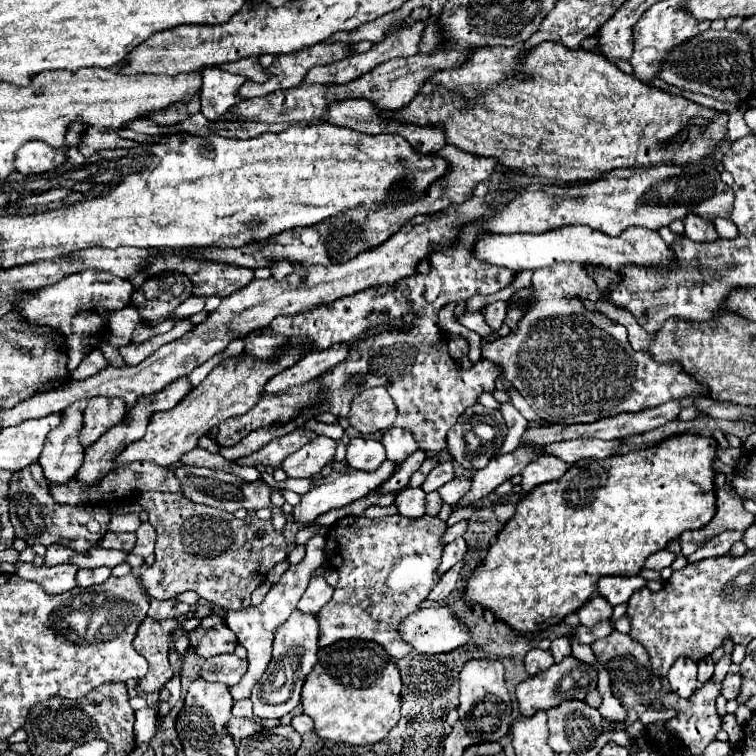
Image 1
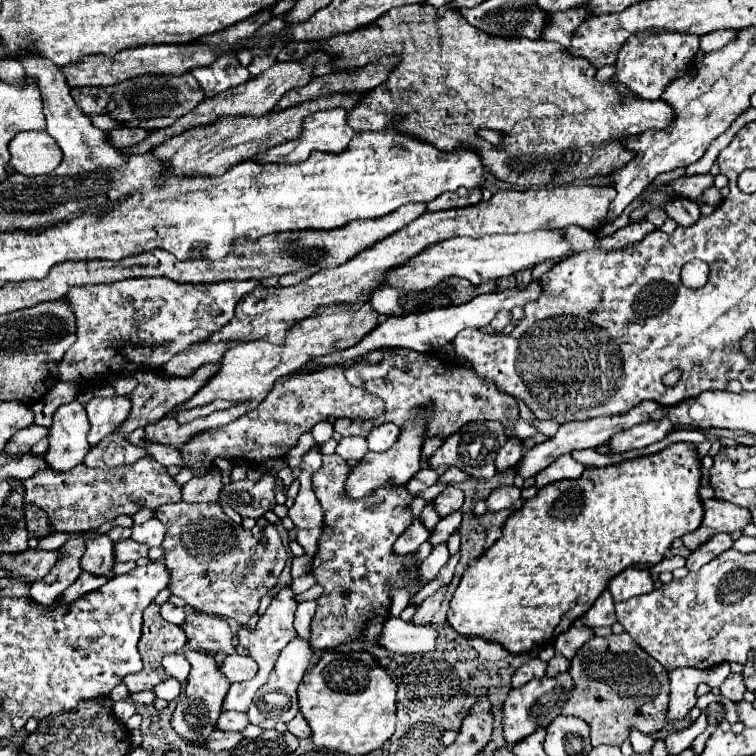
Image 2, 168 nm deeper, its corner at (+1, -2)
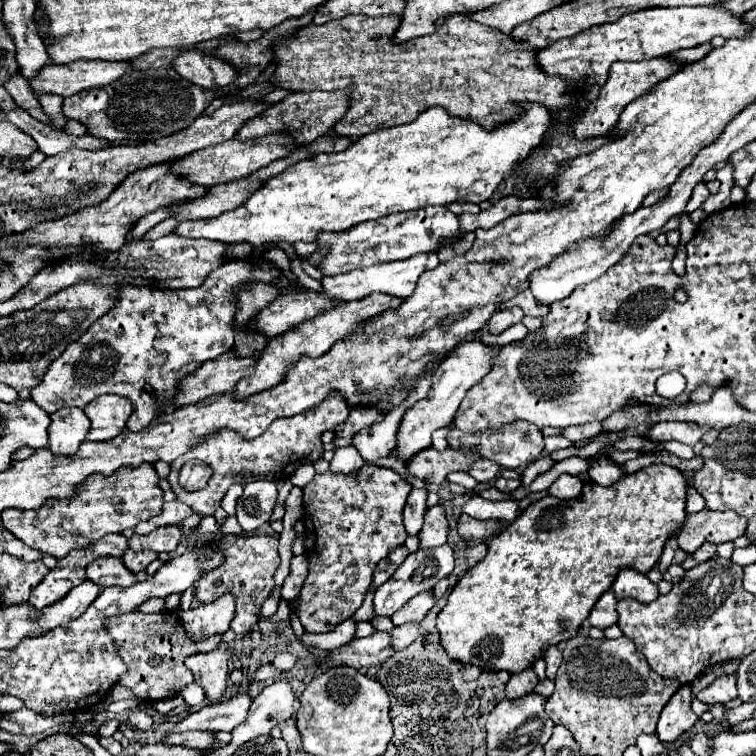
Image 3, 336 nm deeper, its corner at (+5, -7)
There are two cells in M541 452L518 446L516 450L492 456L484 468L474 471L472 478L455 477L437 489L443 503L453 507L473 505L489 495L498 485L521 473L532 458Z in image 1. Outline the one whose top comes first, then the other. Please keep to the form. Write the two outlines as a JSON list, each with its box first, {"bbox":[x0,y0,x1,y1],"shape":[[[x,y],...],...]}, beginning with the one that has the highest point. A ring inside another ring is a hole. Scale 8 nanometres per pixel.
[{"bbox":[457,446,541,507],"shape":[[[518,446],[510,453],[492,456],[484,468],[474,471],[472,485],[465,497],[457,503],[457,507],[473,505],[479,499],[483,499],[498,485],[520,474],[521,469],[539,455],[541,452],[533,448]]]},{"bbox":[437,477,472,507],"shape":[[[455,477],[451,481],[447,481],[437,489],[443,503],[448,503],[453,507],[457,507],[460,499],[465,497],[472,485],[472,479],[468,477]]]}]

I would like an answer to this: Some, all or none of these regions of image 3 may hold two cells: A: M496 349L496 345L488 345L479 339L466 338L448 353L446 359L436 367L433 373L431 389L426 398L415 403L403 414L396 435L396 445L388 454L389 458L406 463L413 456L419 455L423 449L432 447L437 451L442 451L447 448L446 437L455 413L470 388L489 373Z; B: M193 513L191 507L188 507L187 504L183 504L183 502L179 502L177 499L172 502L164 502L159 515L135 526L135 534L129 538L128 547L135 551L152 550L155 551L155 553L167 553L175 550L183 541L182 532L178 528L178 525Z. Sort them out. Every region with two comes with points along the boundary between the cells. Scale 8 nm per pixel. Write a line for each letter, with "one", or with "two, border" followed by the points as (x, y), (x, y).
A: two, border (448, 428), (443, 426), (431, 435), (432, 446)
B: two, border (177, 525), (168, 524), (159, 526), (147, 533), (135, 533)

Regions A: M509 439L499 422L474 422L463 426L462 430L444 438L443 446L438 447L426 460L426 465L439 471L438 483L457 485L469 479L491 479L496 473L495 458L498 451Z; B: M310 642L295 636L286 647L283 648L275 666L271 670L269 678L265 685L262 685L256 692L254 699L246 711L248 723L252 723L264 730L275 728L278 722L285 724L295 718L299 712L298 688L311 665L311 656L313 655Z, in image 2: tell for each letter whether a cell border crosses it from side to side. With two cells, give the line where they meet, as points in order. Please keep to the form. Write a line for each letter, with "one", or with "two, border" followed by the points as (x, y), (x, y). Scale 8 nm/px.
A: two, border (439, 471), (454, 465), (469, 475)
B: one

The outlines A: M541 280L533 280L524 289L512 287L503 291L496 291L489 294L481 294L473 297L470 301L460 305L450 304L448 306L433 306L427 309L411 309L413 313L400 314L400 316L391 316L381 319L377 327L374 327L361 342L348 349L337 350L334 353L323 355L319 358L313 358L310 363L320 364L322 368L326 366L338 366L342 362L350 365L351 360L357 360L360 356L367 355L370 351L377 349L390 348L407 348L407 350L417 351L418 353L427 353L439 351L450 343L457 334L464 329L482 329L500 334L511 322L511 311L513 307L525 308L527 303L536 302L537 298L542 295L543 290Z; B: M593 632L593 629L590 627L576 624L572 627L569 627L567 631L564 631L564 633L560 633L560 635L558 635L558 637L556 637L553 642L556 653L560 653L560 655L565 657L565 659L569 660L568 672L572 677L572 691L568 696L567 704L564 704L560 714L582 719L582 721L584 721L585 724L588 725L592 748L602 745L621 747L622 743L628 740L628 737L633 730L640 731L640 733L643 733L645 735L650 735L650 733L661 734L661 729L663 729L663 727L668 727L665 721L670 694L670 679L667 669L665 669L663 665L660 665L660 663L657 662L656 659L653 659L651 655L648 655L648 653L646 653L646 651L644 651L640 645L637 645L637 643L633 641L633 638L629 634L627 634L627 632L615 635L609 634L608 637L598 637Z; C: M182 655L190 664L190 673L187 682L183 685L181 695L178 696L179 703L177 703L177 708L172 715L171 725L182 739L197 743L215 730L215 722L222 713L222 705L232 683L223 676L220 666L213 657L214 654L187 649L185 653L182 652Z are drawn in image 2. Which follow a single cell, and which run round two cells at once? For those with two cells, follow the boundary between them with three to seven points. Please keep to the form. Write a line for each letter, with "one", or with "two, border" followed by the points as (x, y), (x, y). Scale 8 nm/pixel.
A: two, border (510, 312), (502, 309), (488, 323), (489, 328)
B: two, border (595, 636), (585, 642), (569, 660)
C: one

